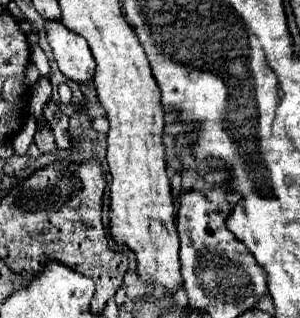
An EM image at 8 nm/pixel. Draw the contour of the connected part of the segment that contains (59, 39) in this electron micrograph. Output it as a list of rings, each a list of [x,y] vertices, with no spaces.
[[[46,21],[46,33],[58,69],[78,85],[90,83],[96,73],[96,63],[92,61],[92,53],[88,53],[84,39],[76,37],[76,33],[60,21]]]

